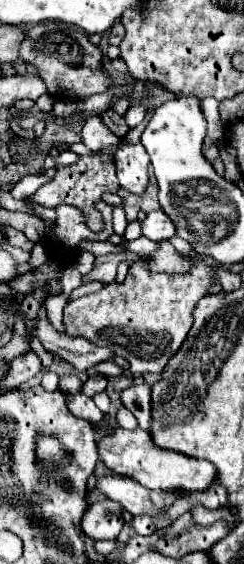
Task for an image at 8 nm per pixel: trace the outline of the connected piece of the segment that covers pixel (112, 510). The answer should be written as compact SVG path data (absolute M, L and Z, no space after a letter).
M103 499L103 501L95 501L83 521L81 521L81 527L83 527L83 533L95 541L101 541L101 539L117 539L117 535L121 533L123 529L123 507L117 505L117 501L111 501L111 499Z

